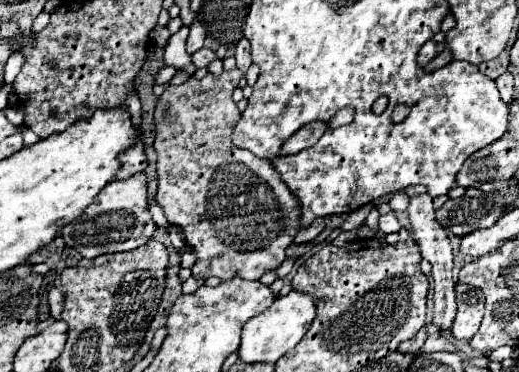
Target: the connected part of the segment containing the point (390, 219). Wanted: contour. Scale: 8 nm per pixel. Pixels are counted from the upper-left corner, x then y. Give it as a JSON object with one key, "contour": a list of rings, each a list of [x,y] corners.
{"contour":[[[391,211],[391,213],[387,213],[387,215],[383,215],[383,217],[379,219],[379,229],[381,229],[383,233],[397,233],[397,231],[401,229],[401,223],[397,221],[395,213]]]}

